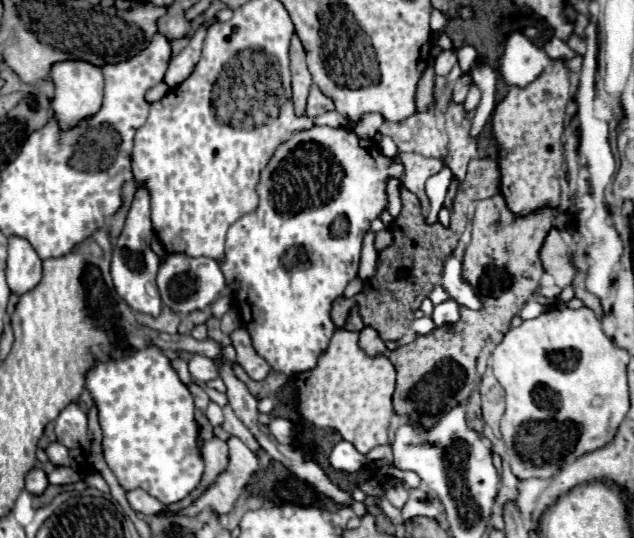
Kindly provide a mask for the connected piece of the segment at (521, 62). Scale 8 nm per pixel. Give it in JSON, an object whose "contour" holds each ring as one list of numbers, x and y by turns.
{"contour":[[516,32,506,40,500,60,500,72,508,86,524,88,534,82,550,64,552,60,544,50,534,46,524,34]]}

